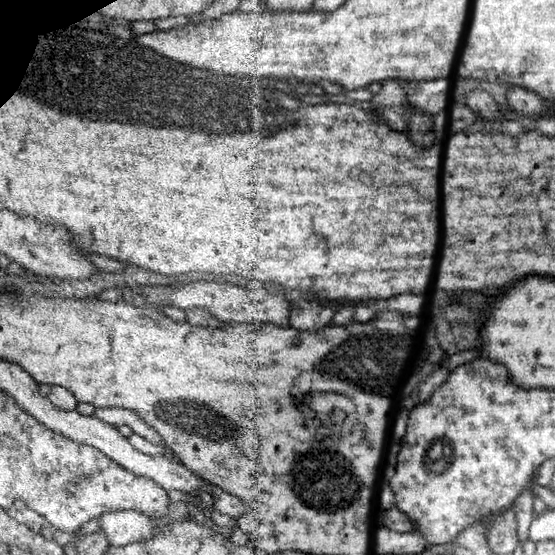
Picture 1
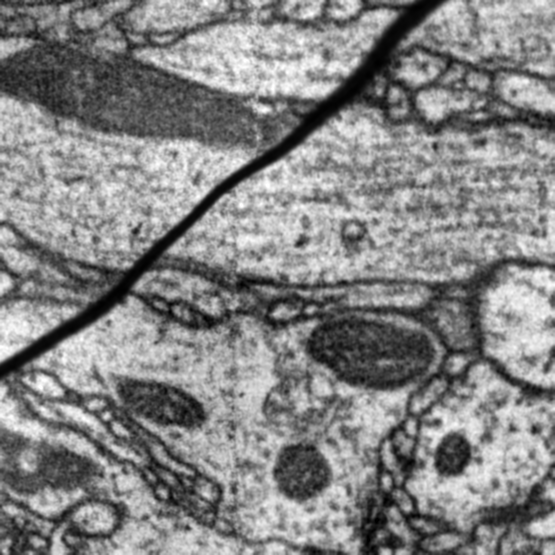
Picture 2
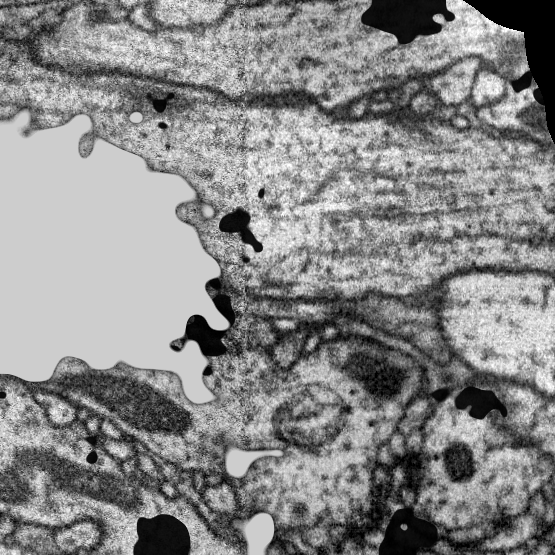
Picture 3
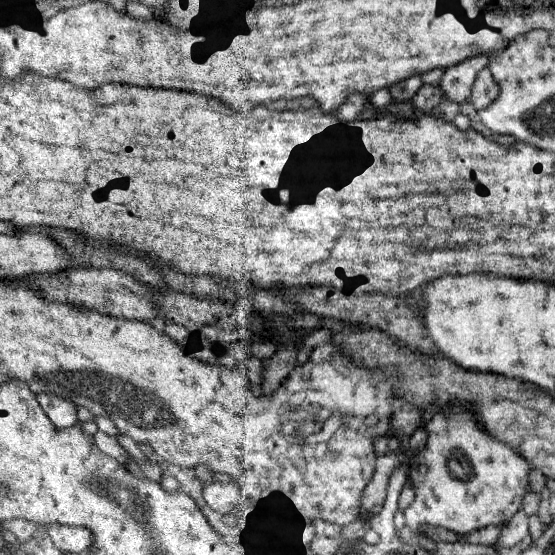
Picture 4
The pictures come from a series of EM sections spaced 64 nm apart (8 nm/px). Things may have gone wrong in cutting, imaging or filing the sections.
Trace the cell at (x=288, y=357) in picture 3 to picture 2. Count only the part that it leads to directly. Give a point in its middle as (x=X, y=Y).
(x=287, y=310)

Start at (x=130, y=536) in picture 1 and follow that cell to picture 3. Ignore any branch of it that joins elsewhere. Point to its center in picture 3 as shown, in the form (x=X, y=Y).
(x=83, y=535)

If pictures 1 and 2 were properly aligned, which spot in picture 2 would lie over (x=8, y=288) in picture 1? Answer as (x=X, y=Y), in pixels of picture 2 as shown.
(x=15, y=302)

